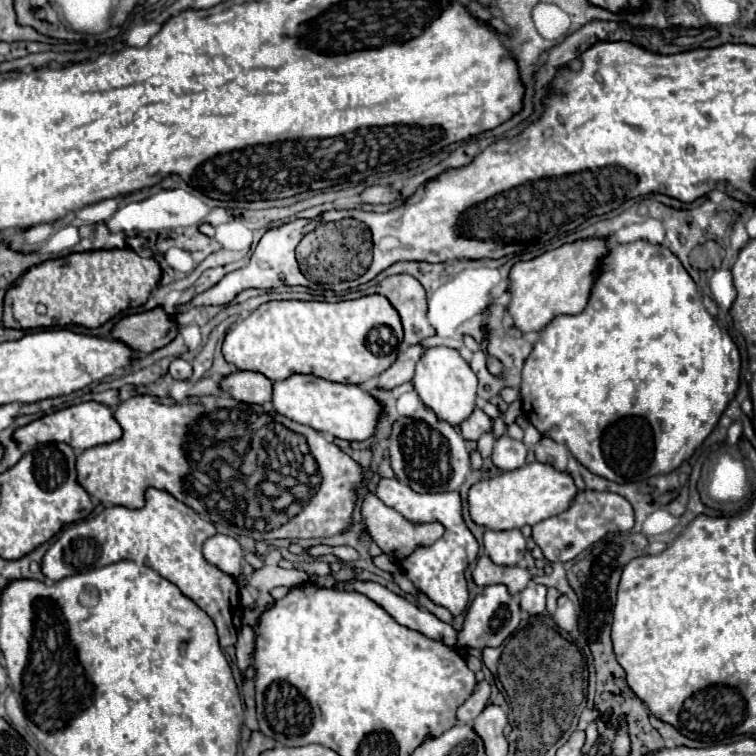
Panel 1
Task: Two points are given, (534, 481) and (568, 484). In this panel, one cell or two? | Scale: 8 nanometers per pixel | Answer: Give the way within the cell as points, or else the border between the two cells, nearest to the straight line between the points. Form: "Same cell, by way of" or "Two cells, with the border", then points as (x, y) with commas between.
Same cell, by way of (558, 477)

